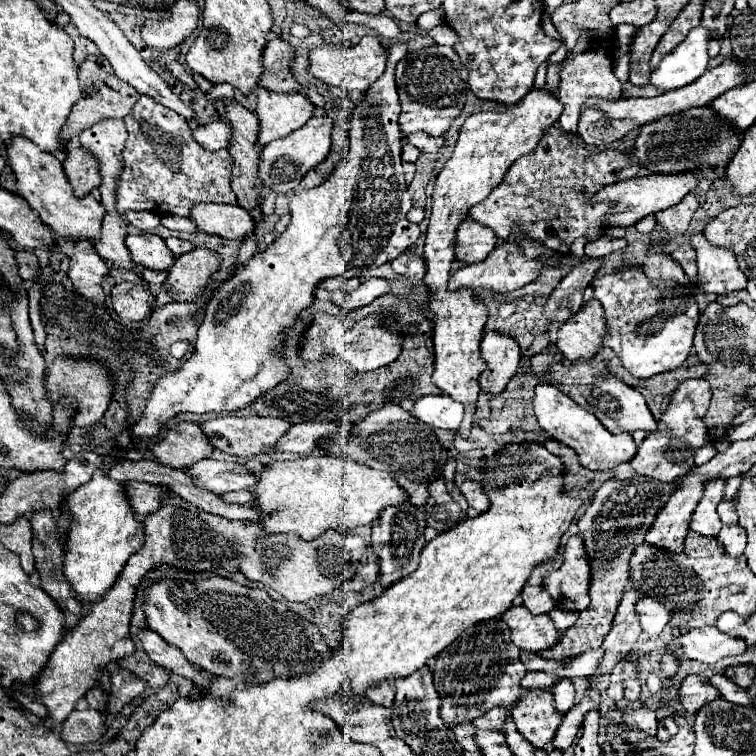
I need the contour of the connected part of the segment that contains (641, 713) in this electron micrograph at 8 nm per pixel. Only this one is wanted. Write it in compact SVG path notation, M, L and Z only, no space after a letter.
M625 708L623 712L623 724L629 728L637 728L647 732L647 736L657 736L657 716L649 708Z

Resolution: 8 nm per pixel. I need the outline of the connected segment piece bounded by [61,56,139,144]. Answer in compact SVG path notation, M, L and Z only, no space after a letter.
M89 56L81 66L79 66L79 84L81 84L81 98L77 100L77 104L71 110L71 116L67 120L67 124L63 126L61 138L67 144L73 136L77 136L83 128L95 124L95 120L103 120L103 118L125 118L131 108L135 106L135 102L139 100L139 94L135 92L135 88L131 88L125 80L117 78L109 60L105 56Z

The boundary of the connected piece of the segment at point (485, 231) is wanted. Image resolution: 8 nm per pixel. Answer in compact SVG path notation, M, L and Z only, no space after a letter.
M467 218L459 226L455 242L457 242L457 246L455 246L457 260L465 262L465 264L473 264L473 262L481 262L489 256L491 248L495 248L495 244L497 244L497 236L491 228Z

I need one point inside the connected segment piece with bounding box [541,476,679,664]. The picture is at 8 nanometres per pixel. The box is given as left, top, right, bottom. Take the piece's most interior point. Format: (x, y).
(616, 522)

